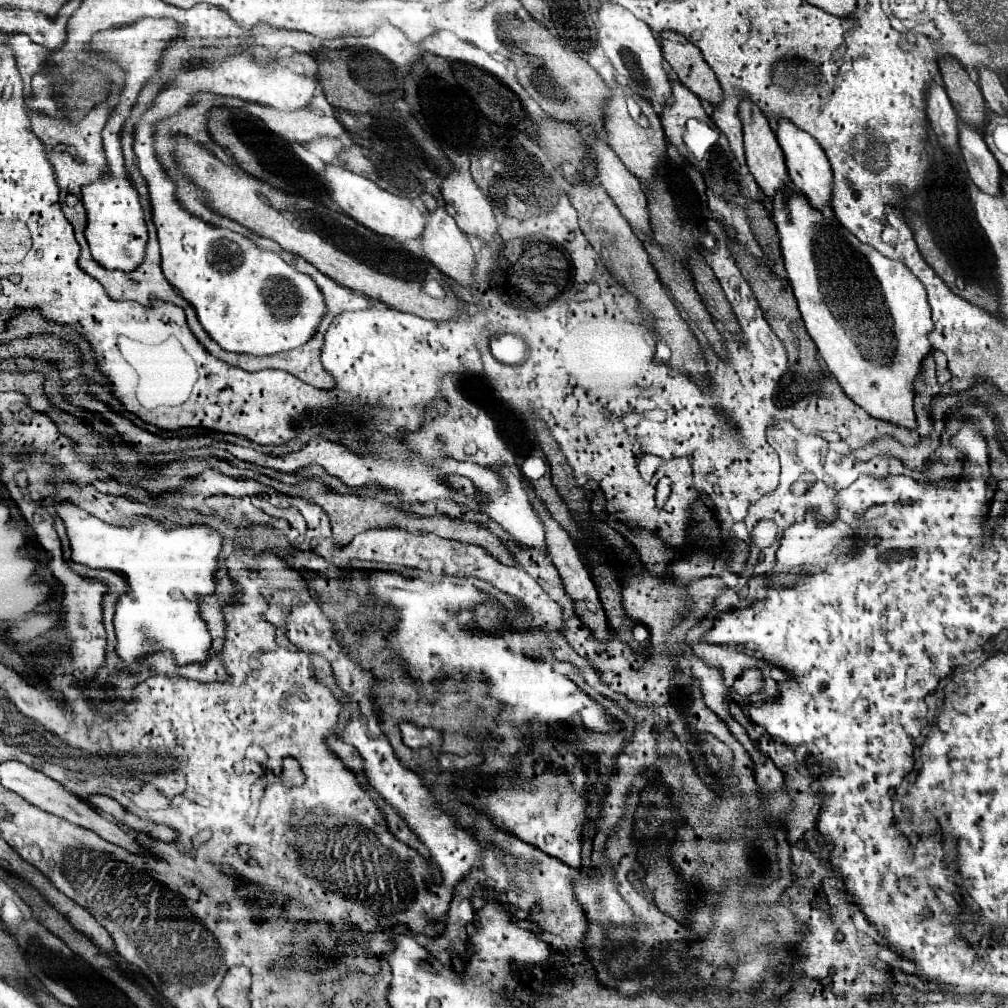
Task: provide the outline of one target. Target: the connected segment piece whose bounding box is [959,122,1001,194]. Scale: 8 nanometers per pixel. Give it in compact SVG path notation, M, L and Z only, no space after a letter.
M959 122L959 146L965 158L971 180L987 194L999 194L1001 168L995 156L989 152L983 136L973 126Z

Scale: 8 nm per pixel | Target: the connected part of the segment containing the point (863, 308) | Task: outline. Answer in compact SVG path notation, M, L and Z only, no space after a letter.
M777 190L775 196L773 196L773 220L775 220L775 226L777 226L777 232L779 232L779 238L781 238L781 256L783 256L783 262L785 262L785 270L787 270L787 278L791 282L791 288L793 288L793 294L795 294L795 300L799 304L799 312L803 316L803 322L805 322L805 328L809 332L809 336L813 338L815 346L817 346L817 352L819 356L823 358L827 370L831 372L831 376L839 382L839 386L843 388L843 392L857 404L861 406L867 414L871 414L873 418L881 418L881 420L889 420L893 424L899 424L899 426L905 426L905 428L913 428L915 424L915 412L913 412L913 380L921 368L921 362L923 358L931 352L931 344L927 340L927 334L933 330L933 322L931 322L931 308L927 304L927 292L925 292L925 286L917 280L917 276L913 276L913 272L901 264L899 260L889 260L885 258L881 252L877 252L873 246L869 244L863 244L857 236L849 234L845 230L845 226L841 222L827 222L823 212L813 208L809 204L809 200L801 194L801 192L791 192L791 196L783 194L783 190Z

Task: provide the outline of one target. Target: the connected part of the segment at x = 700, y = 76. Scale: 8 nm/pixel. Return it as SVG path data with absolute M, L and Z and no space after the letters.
M663 30L659 40L663 58L671 64L675 76L699 98L717 104L721 100L721 86L713 70L705 64L699 48L673 30Z

